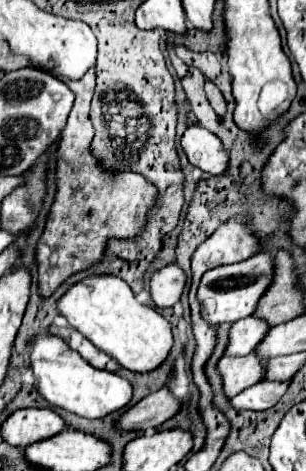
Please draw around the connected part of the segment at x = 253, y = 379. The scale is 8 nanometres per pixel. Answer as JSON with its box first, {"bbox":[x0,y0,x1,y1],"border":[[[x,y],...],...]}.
{"bbox":[219,353,267,399],"border":[[[255,353],[245,357],[223,357],[219,361],[219,371],[223,377],[225,395],[231,399],[243,389],[263,381],[263,371],[267,371],[263,363],[267,363],[267,359],[259,359],[259,355]]]}

